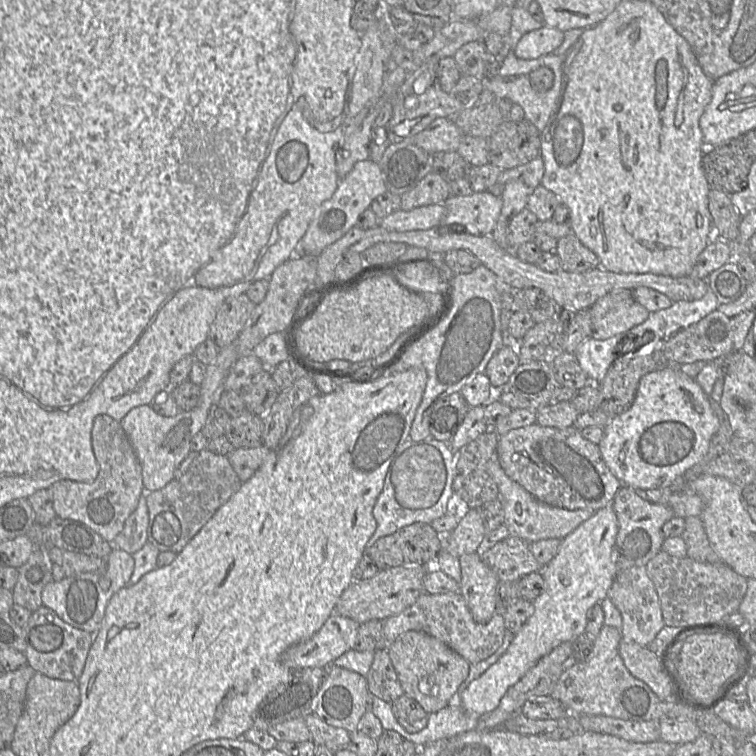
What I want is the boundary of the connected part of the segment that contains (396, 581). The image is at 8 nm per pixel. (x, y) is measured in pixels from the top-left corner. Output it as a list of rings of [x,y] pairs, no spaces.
[[[409,565],[380,570],[372,578],[353,581],[336,604],[336,613],[363,624],[370,620],[385,620],[413,605],[424,591],[424,577],[432,567]]]

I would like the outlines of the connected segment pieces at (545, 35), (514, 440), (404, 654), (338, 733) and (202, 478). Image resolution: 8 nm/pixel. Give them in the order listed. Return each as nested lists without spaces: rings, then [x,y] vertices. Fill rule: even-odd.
[[[546,25],[521,36],[514,48],[519,59],[532,60],[552,54],[564,39],[564,32]]]
[[[534,423],[512,429],[499,436],[495,458],[506,475],[537,500],[567,510],[585,509],[596,512],[611,505],[616,493],[623,486],[604,462],[599,446],[585,439],[574,426],[556,428]]]
[[[410,630],[387,648],[404,695],[414,699],[428,714],[447,706],[469,674],[470,663],[435,637]]]
[[[314,713],[307,714],[304,719],[315,745],[323,745],[332,753],[347,749],[350,742],[347,730],[327,724]]]
[[[207,449],[191,451],[176,470],[174,478],[162,489],[146,492],[149,512],[148,542],[158,550],[180,553],[188,542],[241,487],[242,482],[226,456]]]

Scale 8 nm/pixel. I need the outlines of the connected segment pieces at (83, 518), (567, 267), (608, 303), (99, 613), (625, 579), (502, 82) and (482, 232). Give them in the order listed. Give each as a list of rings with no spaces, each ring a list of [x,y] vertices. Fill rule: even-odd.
[[[108,415],[95,418],[92,428],[92,449],[99,465],[99,473],[93,483],[60,480],[51,485],[53,506],[56,516],[83,522],[97,532],[107,542],[112,543],[122,531],[127,518],[136,510],[144,493],[142,467],[121,423]]]
[[[572,233],[558,239],[555,253],[560,259],[560,269],[567,272],[585,272],[600,267],[596,254]]]
[[[631,289],[614,290],[598,299],[589,309],[591,337],[605,340],[643,323],[650,312],[638,303]]]
[[[113,547],[105,559],[104,572],[87,572],[60,581],[51,581],[43,588],[42,604],[52,609],[69,625],[95,634],[102,624],[110,598],[128,585],[133,571],[133,556],[124,550]]]
[[[634,566],[619,571],[608,590],[607,598],[612,601],[622,616],[622,641],[632,641],[641,646],[648,646],[665,626],[659,597],[645,566]]]
[[[529,76],[497,77],[491,81],[485,81],[485,89],[499,98],[509,99],[521,106],[525,119],[542,132],[556,108],[561,79],[554,76],[553,86],[545,92],[534,90]]]
[[[489,191],[468,196],[450,196],[444,203],[447,213],[440,226],[455,228],[474,236],[490,236],[502,208],[501,197]]]

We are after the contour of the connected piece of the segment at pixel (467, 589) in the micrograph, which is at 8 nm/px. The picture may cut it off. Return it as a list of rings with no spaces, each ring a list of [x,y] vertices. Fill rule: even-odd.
[[[480,552],[459,557],[461,567],[460,594],[478,623],[487,623],[496,612],[499,579],[484,563]]]

